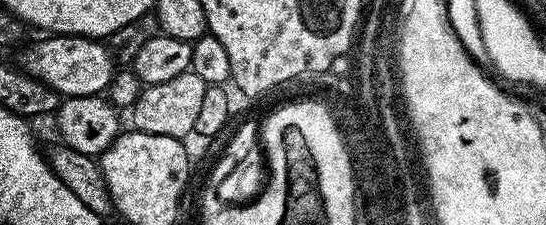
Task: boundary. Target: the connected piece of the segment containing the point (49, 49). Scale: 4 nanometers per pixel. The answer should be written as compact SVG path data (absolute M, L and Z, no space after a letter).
M71 34L39 38L42 38L39 42L31 41L21 51L23 54L20 66L27 74L48 84L48 88L55 90L63 99L101 95L108 90L116 71L116 58L105 41Z

